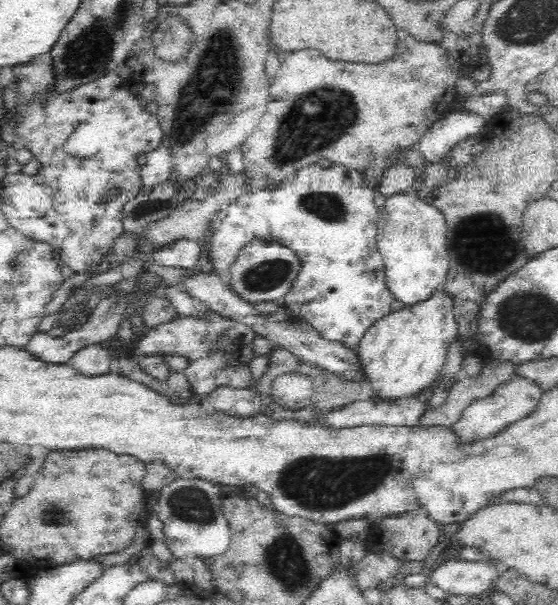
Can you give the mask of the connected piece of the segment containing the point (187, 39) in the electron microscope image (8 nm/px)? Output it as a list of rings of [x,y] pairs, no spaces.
[[[168,17],[152,37],[155,55],[168,61],[187,53],[193,35],[185,23],[177,17]]]

